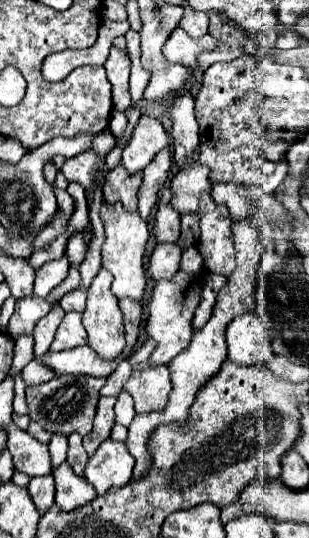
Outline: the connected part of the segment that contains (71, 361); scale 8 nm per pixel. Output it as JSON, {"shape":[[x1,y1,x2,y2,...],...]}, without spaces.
{"shape":[[79,346,63,352,47,352,47,356,37,358,41,364,51,368,57,376,63,374,79,374,79,376,109,376,123,356,113,362,101,360,91,348]]}

